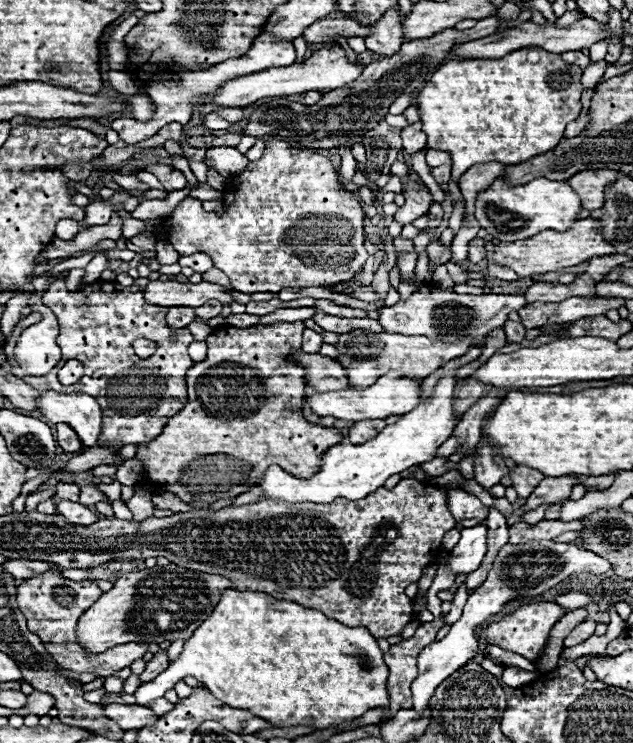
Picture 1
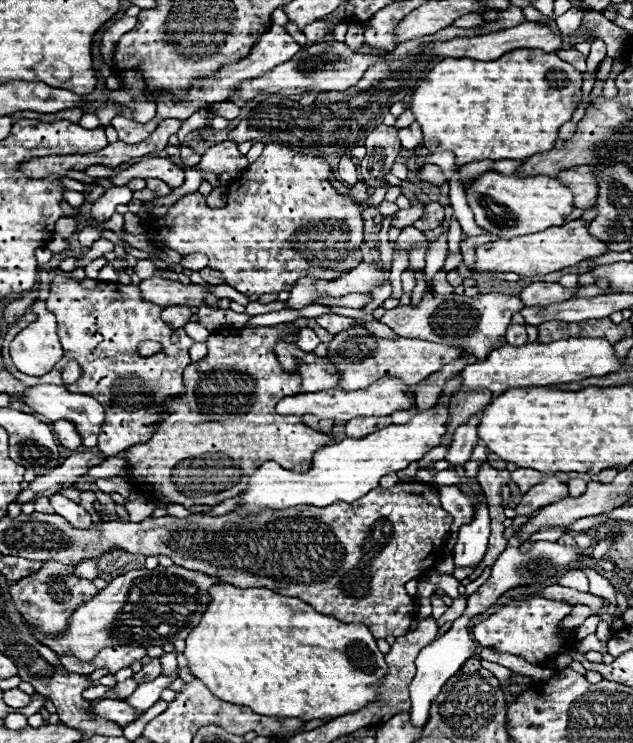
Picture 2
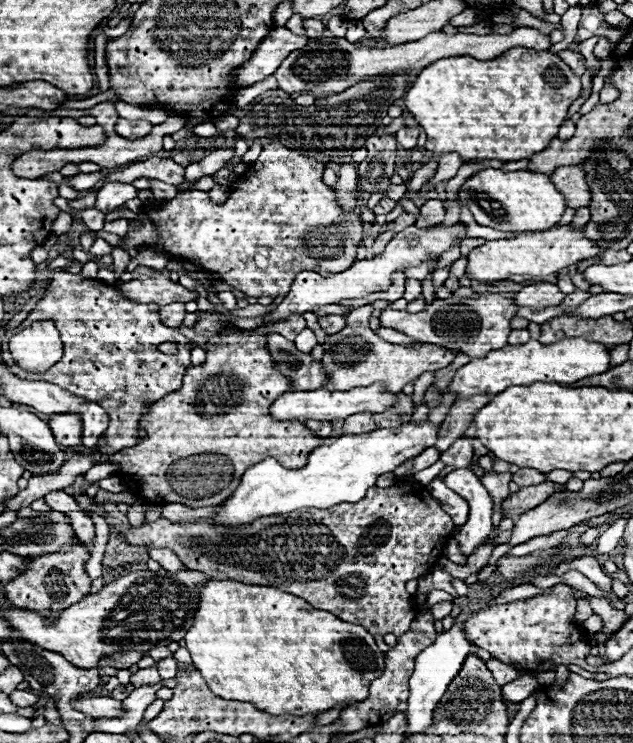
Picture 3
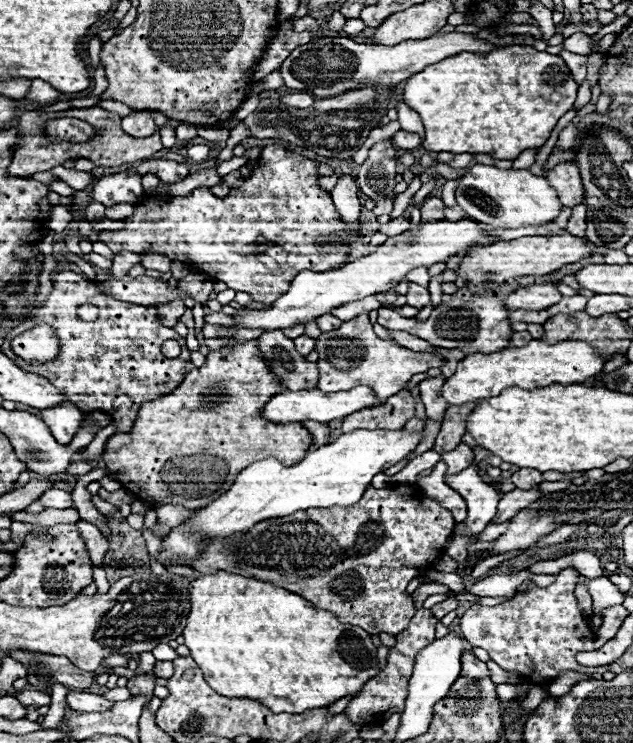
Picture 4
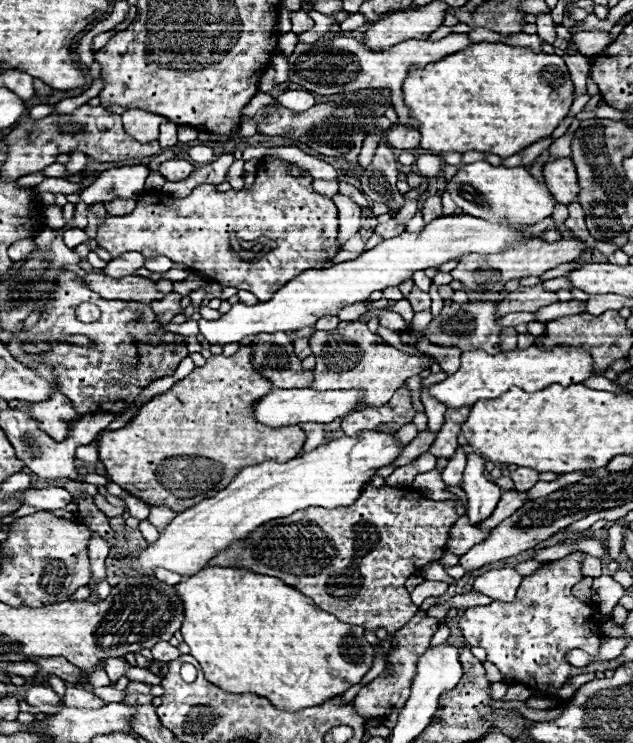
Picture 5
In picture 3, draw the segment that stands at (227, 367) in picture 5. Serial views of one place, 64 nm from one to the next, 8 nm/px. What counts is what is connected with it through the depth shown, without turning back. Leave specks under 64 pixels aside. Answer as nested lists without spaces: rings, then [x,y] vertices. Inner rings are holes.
[[[230,334],[230,336],[212,336],[206,346],[206,362],[200,366],[190,366],[184,374],[184,384],[178,392],[164,396],[162,400],[148,406],[148,414],[140,420],[140,426],[146,430],[146,438],[142,438],[136,446],[124,448],[118,454],[110,456],[110,462],[120,466],[118,476],[126,482],[130,492],[138,498],[150,500],[154,504],[178,502],[190,508],[200,506],[218,506],[224,502],[232,490],[236,490],[236,468],[240,466],[240,474],[248,470],[248,466],[262,462],[264,458],[276,458],[282,466],[300,468],[308,462],[308,454],[322,444],[322,438],[316,436],[310,428],[296,422],[280,422],[268,416],[268,406],[272,402],[292,390],[290,378],[278,372],[272,356],[268,356],[268,334]],[[208,454],[228,456],[228,464],[212,464]]]

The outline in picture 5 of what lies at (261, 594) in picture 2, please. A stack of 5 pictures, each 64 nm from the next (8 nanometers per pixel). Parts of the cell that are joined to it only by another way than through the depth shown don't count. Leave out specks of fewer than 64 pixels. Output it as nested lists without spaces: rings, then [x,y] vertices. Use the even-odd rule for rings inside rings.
[[[214,566],[214,568],[200,570],[192,578],[188,578],[186,582],[178,584],[176,590],[178,590],[178,594],[180,594],[182,602],[184,602],[184,616],[186,616],[186,620],[184,620],[182,630],[180,630],[182,636],[184,636],[184,642],[190,646],[190,654],[200,662],[200,666],[202,666],[204,676],[208,678],[208,682],[212,682],[214,686],[220,686],[224,692],[230,692],[230,694],[244,694],[244,692],[258,694],[262,698],[268,698],[272,706],[290,712],[290,710],[302,710],[302,708],[308,708],[308,706],[320,706],[320,702],[326,702],[328,698],[334,698],[334,694],[344,694],[354,684],[360,684],[362,678],[366,676],[366,672],[372,668],[374,648],[372,648],[372,644],[366,642],[366,638],[364,638],[366,630],[364,628],[340,622],[336,616],[320,610],[308,596],[300,594],[292,586],[286,586],[278,578],[260,576],[260,574],[254,574],[254,572],[248,572],[248,570]]]

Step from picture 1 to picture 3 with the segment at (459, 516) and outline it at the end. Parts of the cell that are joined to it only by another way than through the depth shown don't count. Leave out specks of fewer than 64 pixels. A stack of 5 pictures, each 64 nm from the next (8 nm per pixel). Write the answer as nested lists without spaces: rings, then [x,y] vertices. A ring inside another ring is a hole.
[[[434,478],[428,484],[428,490],[440,502],[442,510],[446,510],[452,516],[454,526],[462,526],[468,520],[468,502],[464,502],[464,498],[460,498],[460,494],[456,494],[454,490],[450,490],[440,478]]]

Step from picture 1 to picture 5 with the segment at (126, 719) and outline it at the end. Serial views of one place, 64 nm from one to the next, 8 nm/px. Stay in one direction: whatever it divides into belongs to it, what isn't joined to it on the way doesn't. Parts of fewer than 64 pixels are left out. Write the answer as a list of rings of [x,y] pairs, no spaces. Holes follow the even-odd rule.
[[[68,686],[66,688],[66,696],[64,696],[64,706],[68,708],[88,708],[88,710],[94,710],[94,708],[102,708],[106,702],[102,702],[96,694],[88,692],[88,690],[82,690],[82,688],[76,688],[76,686]]]

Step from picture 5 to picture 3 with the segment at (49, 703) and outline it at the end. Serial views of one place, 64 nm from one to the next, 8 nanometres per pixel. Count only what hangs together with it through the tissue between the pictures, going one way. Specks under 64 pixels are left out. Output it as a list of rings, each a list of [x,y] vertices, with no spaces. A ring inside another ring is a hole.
[[[14,690],[14,692],[10,694],[10,700],[12,700],[16,706],[20,706],[20,708],[26,708],[26,706],[32,706],[32,704],[36,704],[36,702],[40,700],[40,696],[38,696],[36,692]]]

